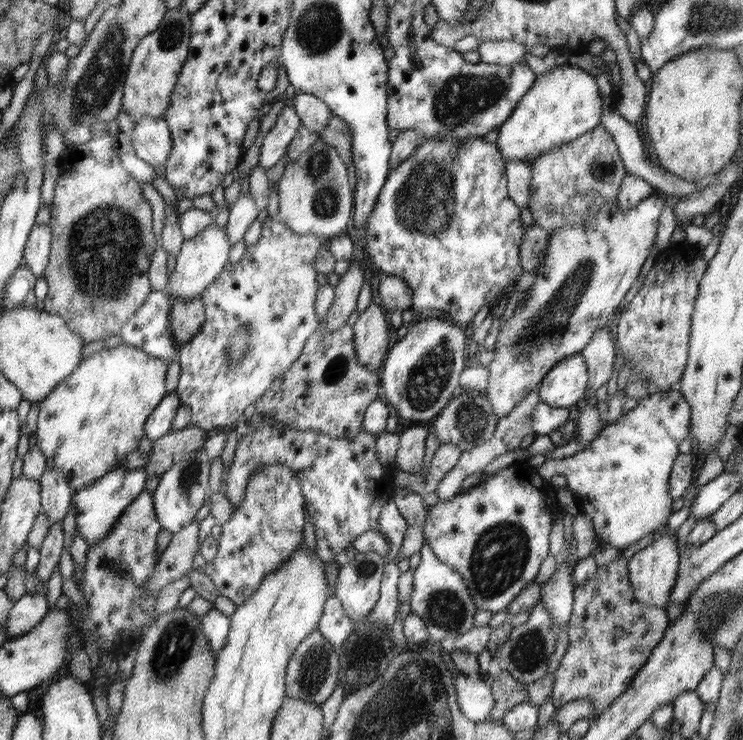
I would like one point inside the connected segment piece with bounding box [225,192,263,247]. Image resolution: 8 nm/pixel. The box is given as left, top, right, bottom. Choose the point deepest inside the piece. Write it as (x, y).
(243, 211)

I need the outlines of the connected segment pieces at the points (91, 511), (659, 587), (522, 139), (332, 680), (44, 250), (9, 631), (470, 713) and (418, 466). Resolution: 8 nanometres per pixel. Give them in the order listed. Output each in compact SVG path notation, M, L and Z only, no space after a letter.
M144 467L120 468L111 470L91 485L75 492L71 504L76 509L77 531L81 532L83 538L86 539L88 548L92 543L102 541L112 531L120 517L123 516L124 509L128 508L128 505L132 504L136 497L139 497L140 493L146 489L147 476L147 470Z
M670 531L665 532L663 536L655 539L650 545L636 552L631 560L627 562L636 600L640 601L642 605L668 608L672 589L675 588L676 581L679 580L677 578L680 563L678 552L678 542L674 539L673 531Z
M569 63L558 65L536 77L511 118L499 127L495 142L503 157L509 160L536 161L542 153L556 145L570 142L600 125L602 96L592 73Z
M317 629L295 650L290 664L287 665L286 673L287 697L304 699L304 701L322 706L336 688L338 654L336 654L336 650L332 648L332 644L328 642L328 639L324 638L324 635Z
M38 224L31 230L26 251L26 266L38 278L42 278L50 262L52 227L50 224Z
M26 593L14 602L8 623L2 626L8 639L16 639L39 625L50 612L44 594Z
M458 672L456 675L456 690L458 703L463 711L473 722L486 722L495 708L495 695L492 688L481 678L473 679L468 675Z
M414 424L402 432L394 462L398 470L409 473L422 470L428 433L429 425L425 424Z

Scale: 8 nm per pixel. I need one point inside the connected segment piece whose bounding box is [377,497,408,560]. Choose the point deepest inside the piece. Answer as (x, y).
(391, 523)

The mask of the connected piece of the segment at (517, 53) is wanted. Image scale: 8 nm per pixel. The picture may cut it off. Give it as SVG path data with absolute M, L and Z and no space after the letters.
M483 40L479 42L477 51L480 61L486 64L510 65L525 61L528 48L511 40Z

